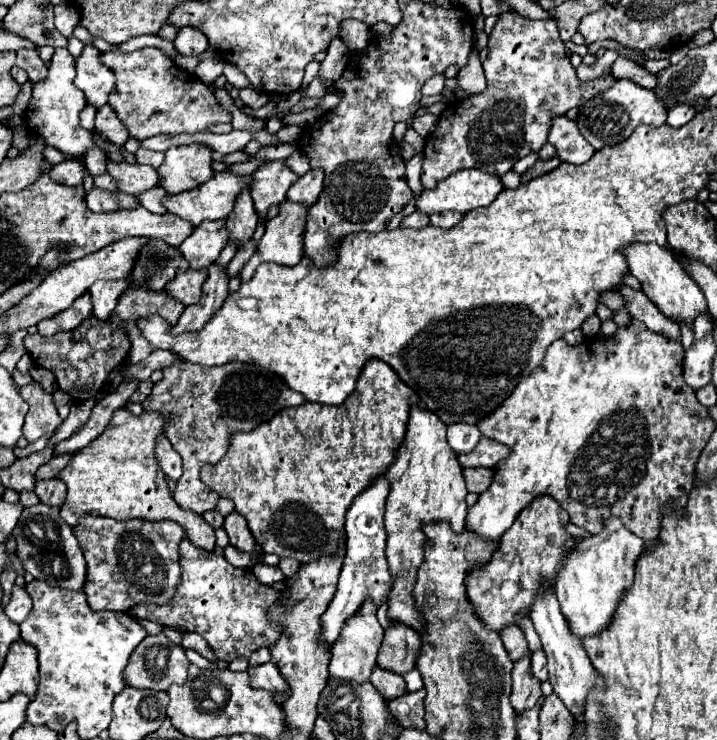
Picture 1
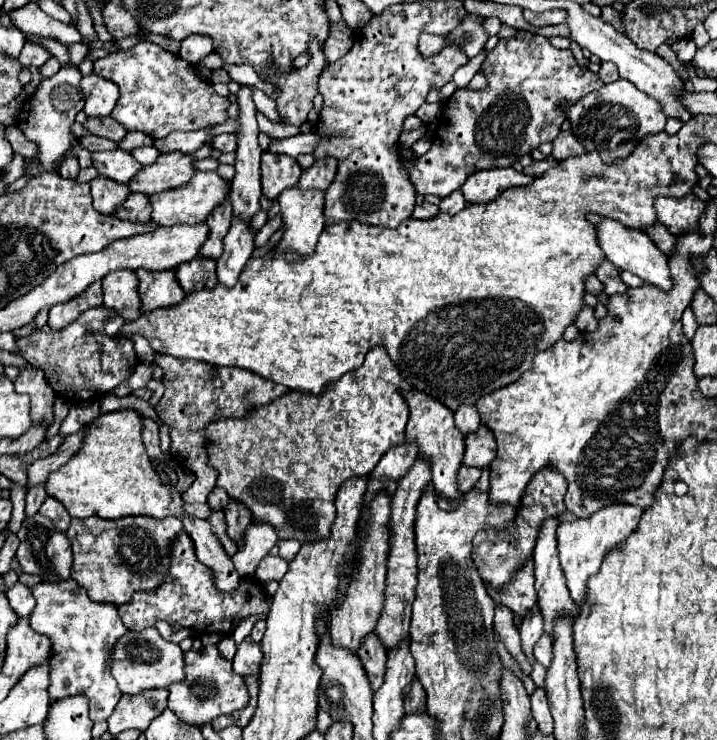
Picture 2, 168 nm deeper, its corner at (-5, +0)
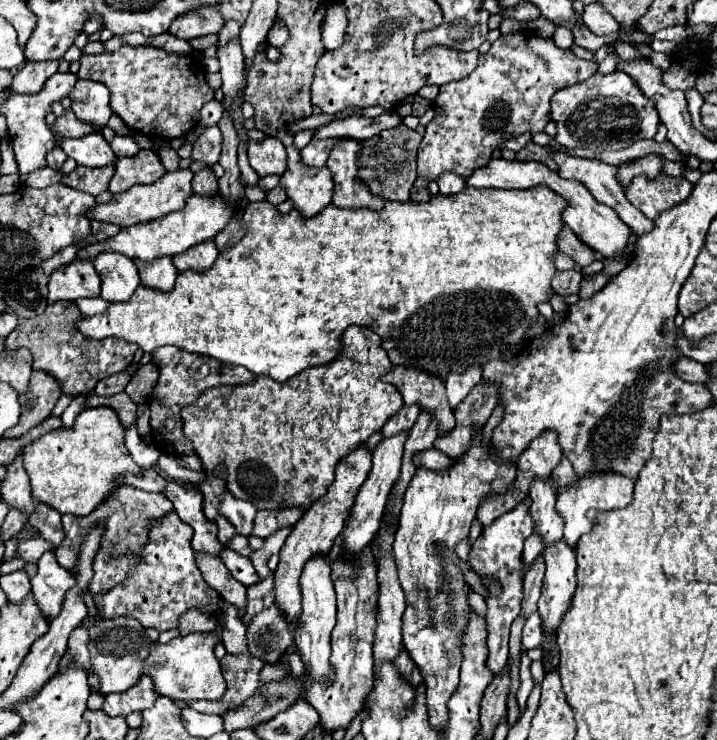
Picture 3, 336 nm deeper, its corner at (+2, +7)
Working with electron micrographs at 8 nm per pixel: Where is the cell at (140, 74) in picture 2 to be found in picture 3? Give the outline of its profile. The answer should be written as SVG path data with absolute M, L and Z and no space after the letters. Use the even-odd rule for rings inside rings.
M122 45L114 53L82 55L78 79L104 83L110 89L110 107L134 131L154 139L184 137L198 125L200 109L214 99L214 91L206 83L204 65L178 53L166 53L152 45Z

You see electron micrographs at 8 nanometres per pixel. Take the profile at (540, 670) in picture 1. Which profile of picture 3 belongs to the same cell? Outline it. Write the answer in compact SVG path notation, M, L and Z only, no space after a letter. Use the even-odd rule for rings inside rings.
M532 613L528 619L526 619L526 625L524 625L524 631L522 631L522 645L524 649L534 649L534 647L540 647L542 645L542 639L544 639L544 631L542 631L542 619L536 613Z

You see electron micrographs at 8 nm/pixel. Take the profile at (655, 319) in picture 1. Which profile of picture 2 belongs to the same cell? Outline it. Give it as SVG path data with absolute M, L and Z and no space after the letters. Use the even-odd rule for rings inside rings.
M605 260L605 264L601 264L601 268L597 268L595 276L603 282L605 292L607 292L609 296L613 296L613 294L621 294L621 296L623 296L623 294L629 290L629 286L621 280L617 268L615 268L609 260Z

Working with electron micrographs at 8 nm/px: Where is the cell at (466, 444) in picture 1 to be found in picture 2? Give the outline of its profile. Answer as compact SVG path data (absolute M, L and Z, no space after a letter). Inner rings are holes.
M461 404L461 408L455 414L455 426L465 436L471 434L471 432L475 432L481 426L479 416L477 416L477 408L471 406L471 404Z

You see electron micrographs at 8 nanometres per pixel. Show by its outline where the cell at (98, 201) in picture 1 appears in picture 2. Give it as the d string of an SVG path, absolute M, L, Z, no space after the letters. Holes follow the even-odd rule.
M97 176L95 180L91 180L91 196L93 196L93 208L103 212L103 214L111 214L115 212L131 194L131 190L123 184L117 184L115 180Z

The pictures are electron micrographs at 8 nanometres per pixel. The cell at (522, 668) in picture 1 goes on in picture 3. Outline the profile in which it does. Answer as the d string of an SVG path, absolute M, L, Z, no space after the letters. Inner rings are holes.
M536 557L530 569L524 575L524 601L522 601L522 615L528 617L536 611L538 597L542 591L542 579L544 579L544 557Z

